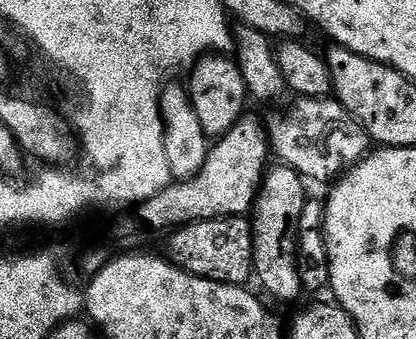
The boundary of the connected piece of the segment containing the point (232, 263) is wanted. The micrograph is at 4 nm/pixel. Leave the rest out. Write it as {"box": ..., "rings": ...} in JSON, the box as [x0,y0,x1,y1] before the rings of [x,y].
{"box":[165,216,255,287],"rings":[[[246,216],[191,221],[188,225],[174,230],[168,236],[171,238],[167,241],[165,256],[178,269],[185,270],[189,275],[243,287],[248,284],[247,280],[249,282],[252,280],[255,272],[254,234],[252,222]]]}

